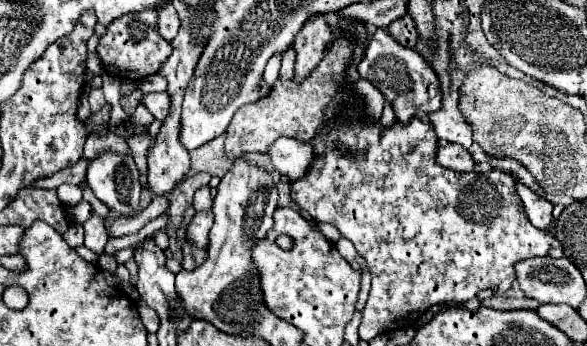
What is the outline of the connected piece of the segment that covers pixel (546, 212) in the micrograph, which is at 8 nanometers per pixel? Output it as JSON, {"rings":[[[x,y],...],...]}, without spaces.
{"rings":[[[512,176],[516,182],[516,190],[520,200],[524,202],[524,210],[528,214],[528,220],[536,226],[536,228],[548,228],[552,224],[552,204],[538,196],[534,190],[530,190],[528,186],[524,186],[516,176]]]}

